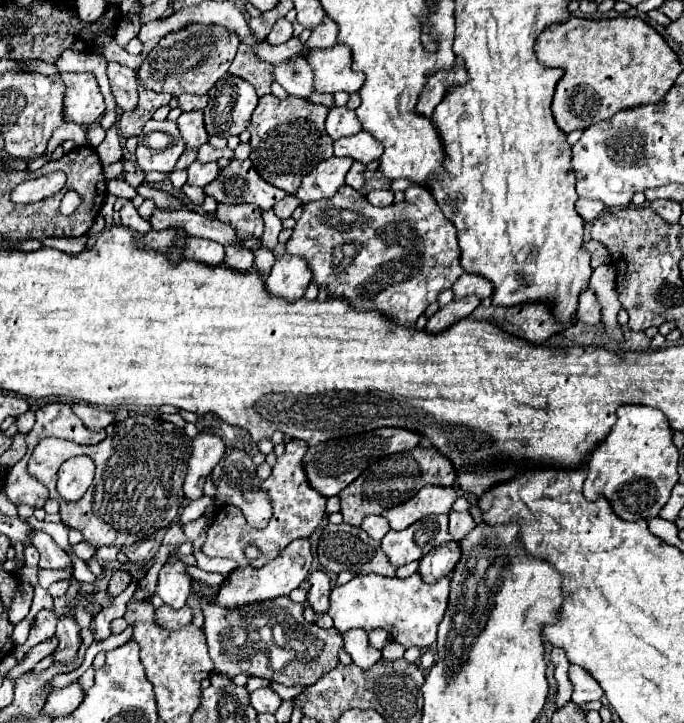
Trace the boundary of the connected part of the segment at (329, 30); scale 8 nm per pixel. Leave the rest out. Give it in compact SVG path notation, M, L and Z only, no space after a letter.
M325 16L323 22L313 30L307 46L311 50L319 50L319 48L331 48L335 44L337 44L337 24L329 16Z

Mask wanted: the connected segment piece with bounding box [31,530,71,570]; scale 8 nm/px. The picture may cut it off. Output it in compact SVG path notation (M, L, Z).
M33 530L31 532L31 544L39 550L41 560L39 568L65 568L71 564L71 558L53 542L53 538L43 532L43 530Z

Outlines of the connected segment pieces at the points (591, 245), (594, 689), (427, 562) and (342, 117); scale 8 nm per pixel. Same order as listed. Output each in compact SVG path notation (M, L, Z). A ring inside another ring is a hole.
M587 240L585 242L585 248L591 252L591 266L593 268L597 268L599 264L611 262L611 254L609 254L609 250L603 244L599 244L595 240Z
M569 664L569 680L573 684L573 698L577 704L585 704L585 702L595 702L601 700L603 690L599 688L599 682L587 674L587 670L583 670L581 666Z
M445 542L443 546L437 546L435 550L431 550L431 554L419 560L417 574L423 578L423 582L429 584L447 578L455 564L459 562L459 556L461 556L459 542Z
M333 108L327 116L327 122L325 122L325 130L327 134L333 138L333 140L339 140L343 136L353 136L361 130L359 126L359 120L355 116L353 110L349 108Z

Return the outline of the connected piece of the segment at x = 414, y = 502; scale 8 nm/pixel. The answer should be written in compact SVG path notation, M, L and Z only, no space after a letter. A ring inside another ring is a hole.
M423 486L411 500L385 510L383 516L389 520L391 530L403 530L413 522L421 520L429 514L449 514L453 502L457 500L457 492L453 486Z

